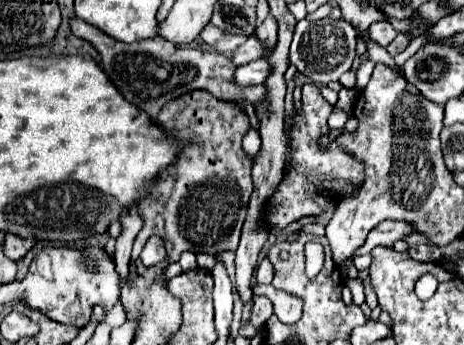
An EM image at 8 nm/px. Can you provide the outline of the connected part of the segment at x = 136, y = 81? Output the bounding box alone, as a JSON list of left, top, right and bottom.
[69,17,265,119]

